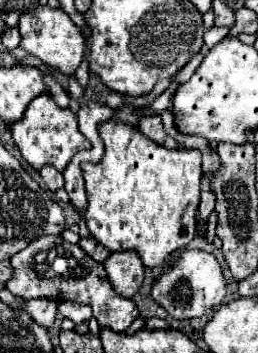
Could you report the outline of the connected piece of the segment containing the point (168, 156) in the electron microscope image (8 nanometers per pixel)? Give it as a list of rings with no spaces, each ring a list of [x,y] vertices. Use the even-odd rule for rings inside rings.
[[[107,120],[99,126],[105,142],[105,156],[99,164],[85,164],[83,178],[87,188],[85,222],[91,236],[111,252],[135,250],[143,266],[159,266],[173,250],[187,246],[197,234],[197,208],[201,194],[201,152],[199,150],[165,150],[149,142],[137,128],[119,120]]]

